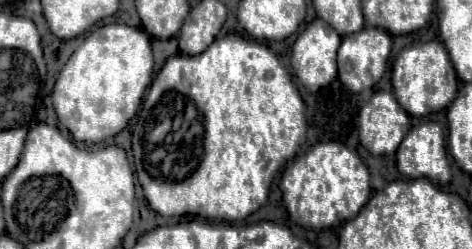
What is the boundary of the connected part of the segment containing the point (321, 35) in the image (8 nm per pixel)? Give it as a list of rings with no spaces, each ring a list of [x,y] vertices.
[[[314,19],[292,47],[292,69],[308,91],[318,91],[336,79],[336,51],[342,37],[322,19]]]

